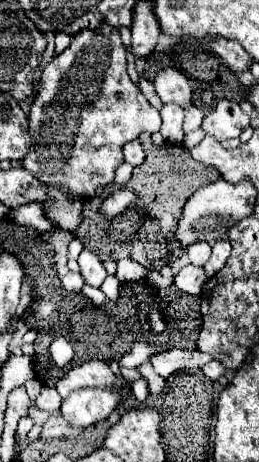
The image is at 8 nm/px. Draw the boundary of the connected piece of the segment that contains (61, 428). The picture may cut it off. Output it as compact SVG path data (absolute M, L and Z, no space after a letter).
M51 415L45 421L45 429L41 433L41 439L51 439L51 437L77 437L81 429L71 427L67 421L63 421L61 415Z

